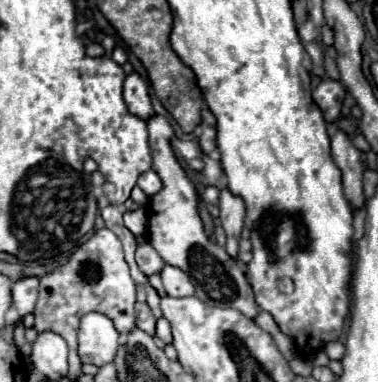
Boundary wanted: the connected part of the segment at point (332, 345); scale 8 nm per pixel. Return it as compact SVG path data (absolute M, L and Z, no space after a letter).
M329 342L325 346L325 354L329 356L329 360L341 360L345 356L345 346L341 342Z

